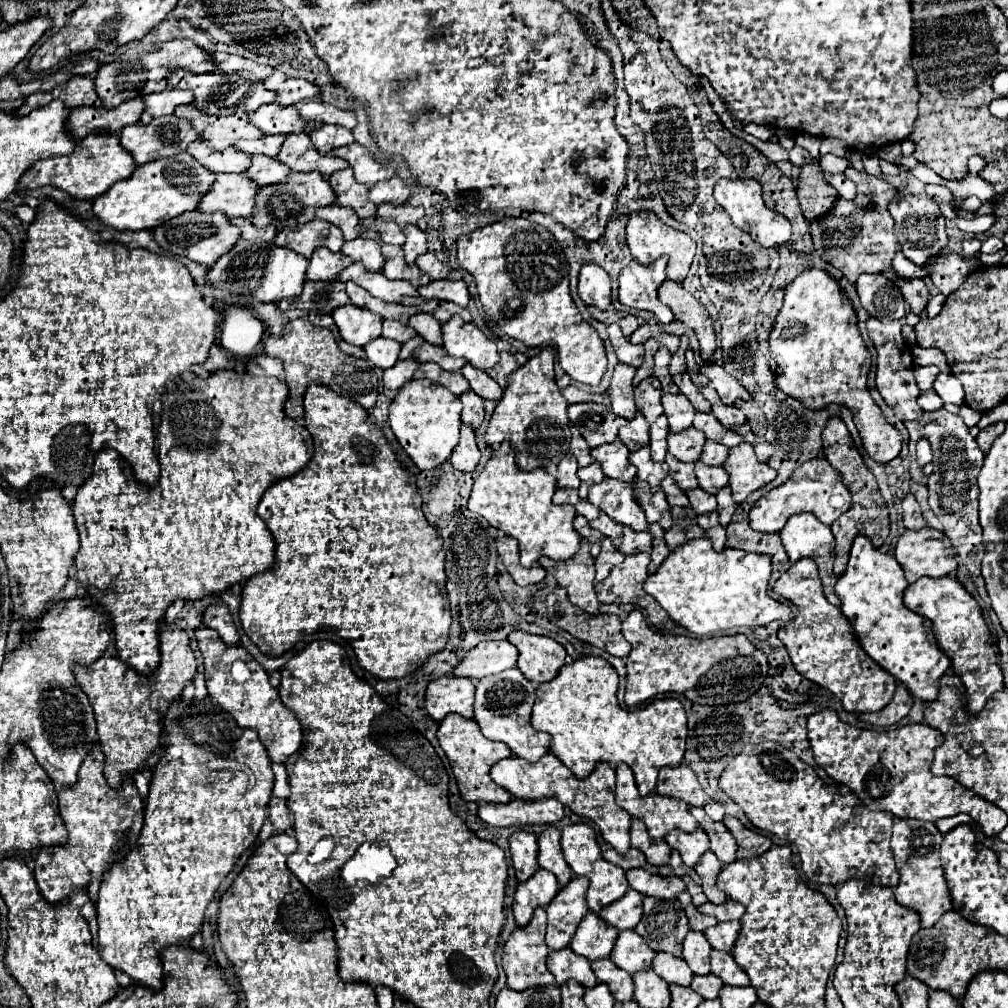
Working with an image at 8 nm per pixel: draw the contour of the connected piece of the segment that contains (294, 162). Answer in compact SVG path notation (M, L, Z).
M288 134L286 142L280 148L280 154L276 156L278 162L286 164L294 172L320 172L324 178L330 174L348 168L348 162L336 156L320 156L316 148L312 146L310 138L306 134Z

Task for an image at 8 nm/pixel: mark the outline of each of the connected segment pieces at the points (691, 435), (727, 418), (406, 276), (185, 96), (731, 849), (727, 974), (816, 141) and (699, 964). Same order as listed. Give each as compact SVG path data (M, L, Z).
M688 428L680 434L668 434L668 452L682 462L698 462L706 436L700 430Z
M704 386L700 392L708 398L708 402L712 404L712 414L720 420L720 424L722 424L724 428L740 426L740 424L746 422L746 416L744 416L736 406L726 406L726 404L722 404L722 400L718 398L718 394L716 394L716 390L714 390L712 386Z
M382 246L382 256L386 260L384 264L384 270L382 274L388 278L388 280L408 280L412 286L424 286L430 282L430 276L420 272L416 266L410 266L404 262L404 254L400 250L400 246Z
M164 90L158 94L148 94L146 98L142 98L142 102L146 108L138 124L150 124L152 118L172 114L176 106L194 102L194 96L188 90Z
M690 808L690 814L696 818L696 822L700 824L700 828L710 836L710 850L724 862L724 864L732 864L736 860L736 840L730 834L730 830L726 830L724 822L714 822L702 808Z
M712 952L712 974L722 978L722 982L730 986L750 986L748 974L736 964L730 952Z
M798 134L796 136L796 144L802 146L804 150L808 150L813 158L819 158L820 156L821 141L821 138L812 136L812 134Z
M690 932L682 942L682 958L694 974L710 974L710 952L708 940L702 932Z

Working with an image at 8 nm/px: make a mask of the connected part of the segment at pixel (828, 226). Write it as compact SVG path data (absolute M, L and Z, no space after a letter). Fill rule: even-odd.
M852 166L846 168L844 174L856 184L856 198L846 200L838 196L830 212L810 222L810 236L820 258L838 268L854 284L862 272L884 272L890 268L892 258L900 248L892 228L894 220L888 212L888 206L898 200L898 190L876 176L854 170Z

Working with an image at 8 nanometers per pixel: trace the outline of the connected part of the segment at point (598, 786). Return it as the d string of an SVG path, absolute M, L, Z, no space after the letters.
M546 754L538 762L526 762L526 760L520 760L518 756L510 756L510 758L494 764L490 774L492 774L492 780L496 784L500 784L504 790L508 790L514 798L522 798L522 800L530 800L530 802L544 800L544 798L560 800L574 814L596 822L596 826L602 832L602 838L618 854L626 854L630 850L630 822L632 822L632 818L626 810L622 810L614 802L616 770L610 764L598 764L586 780L578 780L554 754Z

